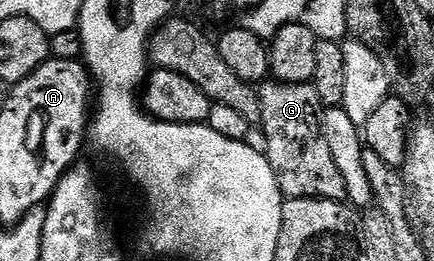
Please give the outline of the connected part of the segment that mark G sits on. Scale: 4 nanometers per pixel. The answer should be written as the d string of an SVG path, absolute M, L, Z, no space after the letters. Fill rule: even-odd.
M265 81L259 84L258 94L260 96L260 108L262 117L259 126L264 127L264 147L263 154L268 157L268 164L274 169L274 177L280 186L280 192L283 193L285 200L289 199L339 199L343 200L347 196L346 181L342 181L342 173L338 173L338 165L334 165L334 157L330 153L330 145L326 145L326 137L322 137L322 125L320 124L320 113L322 104L318 97L318 89L314 89L311 83L278 83L275 81Z

